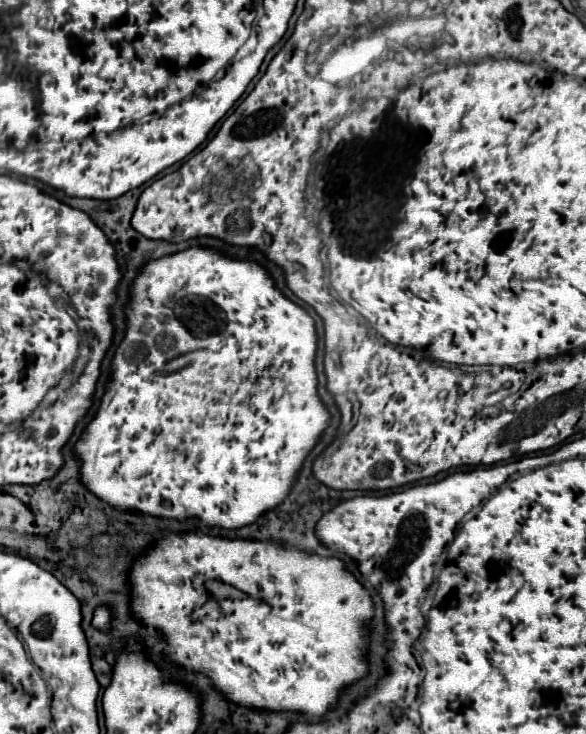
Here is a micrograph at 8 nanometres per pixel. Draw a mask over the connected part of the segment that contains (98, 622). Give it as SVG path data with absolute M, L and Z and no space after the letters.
M100 606L100 608L96 608L96 612L94 612L94 620L92 620L92 624L98 628L98 630L108 630L108 624L110 624L110 610L106 608L106 606Z

